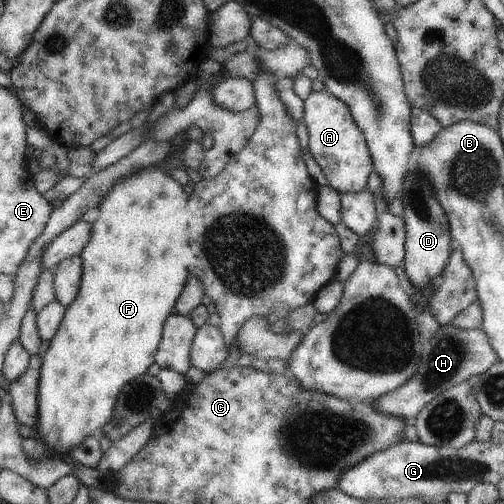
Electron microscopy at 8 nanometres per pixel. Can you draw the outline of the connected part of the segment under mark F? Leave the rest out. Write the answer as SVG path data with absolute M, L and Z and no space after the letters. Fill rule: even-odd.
M152 170L152 172L142 172L130 180L118 182L108 198L102 202L100 206L100 216L94 222L92 228L92 238L84 247L80 256L83 262L83 275L81 278L80 288L76 298L72 304L66 309L62 317L60 326L49 342L48 350L43 354L43 363L41 366L40 380L38 383L38 422L35 428L37 436L26 437L22 439L21 447L24 454L29 455L34 463L42 463L45 459L53 461L64 461L66 456L72 456L73 451L79 447L90 435L99 435L104 424L108 424L112 412L114 412L114 404L116 398L120 394L120 390L134 378L138 378L140 374L144 374L152 364L154 364L154 356L156 356L156 348L160 344L162 338L162 330L168 314L174 310L174 302L176 298L182 294L182 288L186 284L188 278L188 268L186 264L192 260L192 234L188 234L188 210L186 210L186 202L188 196L184 194L184 188L180 186L180 182L166 178L160 170Z

